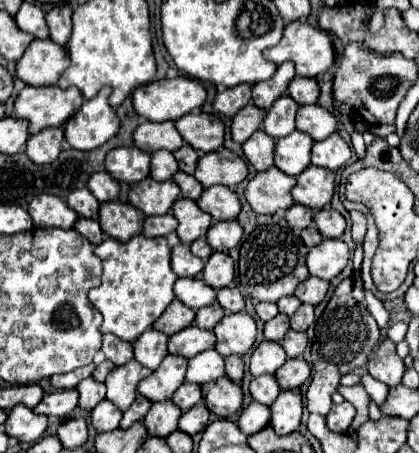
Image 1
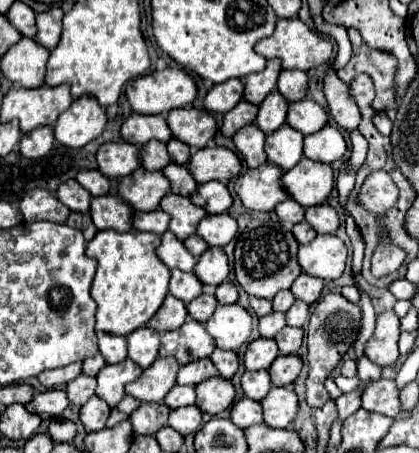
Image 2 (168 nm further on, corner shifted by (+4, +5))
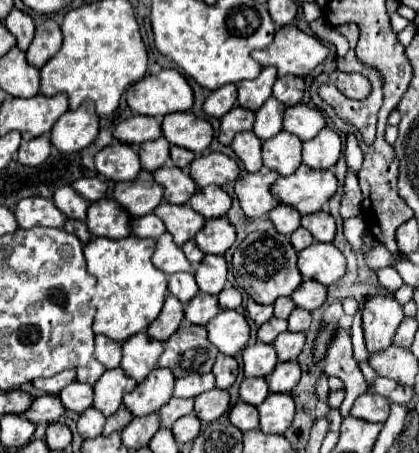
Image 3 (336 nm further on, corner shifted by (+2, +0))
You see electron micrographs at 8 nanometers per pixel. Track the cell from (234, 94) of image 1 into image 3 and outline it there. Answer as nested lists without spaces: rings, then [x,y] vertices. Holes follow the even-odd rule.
[[[226,84],[218,90],[214,90],[206,102],[204,102],[204,112],[214,118],[222,118],[226,112],[230,112],[234,106],[238,106],[238,86],[236,84]]]

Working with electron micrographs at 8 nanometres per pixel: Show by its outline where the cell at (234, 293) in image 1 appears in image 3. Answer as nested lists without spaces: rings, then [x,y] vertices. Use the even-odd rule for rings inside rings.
[[[224,288],[218,294],[218,302],[220,302],[222,310],[226,310],[226,308],[240,308],[242,306],[242,294],[236,288]]]

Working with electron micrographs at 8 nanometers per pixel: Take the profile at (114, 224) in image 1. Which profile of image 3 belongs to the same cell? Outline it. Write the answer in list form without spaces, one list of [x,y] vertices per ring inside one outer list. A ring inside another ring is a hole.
[[[102,198],[90,204],[86,226],[94,236],[126,238],[132,234],[130,214],[116,200],[110,198]]]

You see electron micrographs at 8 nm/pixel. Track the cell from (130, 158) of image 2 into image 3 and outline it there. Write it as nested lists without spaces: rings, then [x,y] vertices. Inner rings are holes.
[[[114,140],[110,146],[102,148],[96,158],[96,170],[112,182],[122,182],[122,180],[134,180],[140,172],[140,160],[138,152],[124,142]]]

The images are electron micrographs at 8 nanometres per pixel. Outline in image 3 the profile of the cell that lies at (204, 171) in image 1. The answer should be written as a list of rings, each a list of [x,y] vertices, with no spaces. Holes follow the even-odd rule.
[[[210,152],[210,154],[198,156],[190,164],[190,176],[200,188],[210,186],[210,184],[224,186],[228,182],[234,182],[238,178],[238,174],[240,174],[240,168],[238,168],[236,160],[232,160],[230,156],[220,154],[220,152]]]

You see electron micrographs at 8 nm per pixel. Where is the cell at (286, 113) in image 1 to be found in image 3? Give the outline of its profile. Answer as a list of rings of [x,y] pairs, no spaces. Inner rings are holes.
[[[274,96],[268,98],[262,108],[256,112],[256,122],[254,122],[254,134],[260,140],[268,140],[276,136],[282,130],[282,118],[284,118],[286,106],[278,102]]]

